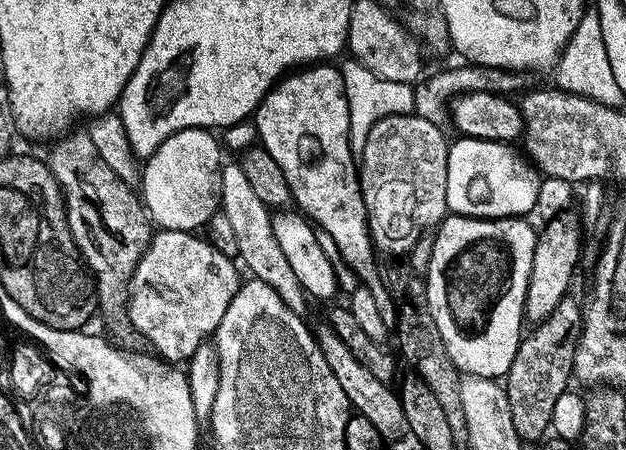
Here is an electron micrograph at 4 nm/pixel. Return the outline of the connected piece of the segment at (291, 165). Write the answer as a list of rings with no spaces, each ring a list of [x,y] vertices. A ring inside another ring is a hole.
[[[313,65],[308,69],[298,70],[284,76],[267,94],[255,112],[255,135],[260,146],[274,158],[279,165],[283,177],[293,194],[293,203],[322,232],[329,234],[331,242],[337,246],[340,262],[348,265],[358,280],[375,297],[378,314],[381,315],[383,325],[394,330],[397,325],[398,311],[394,301],[383,285],[379,263],[373,260],[375,248],[369,236],[369,220],[365,217],[365,202],[361,196],[361,180],[359,167],[355,162],[355,152],[349,144],[349,102],[345,96],[345,86],[340,70],[333,65]]]

